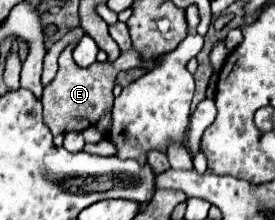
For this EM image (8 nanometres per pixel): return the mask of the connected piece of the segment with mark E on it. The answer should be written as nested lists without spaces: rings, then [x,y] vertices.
[[[78,41],[68,44],[68,46],[62,50],[60,60],[58,60],[58,64],[60,64],[58,74],[56,74],[54,82],[44,88],[44,96],[42,96],[44,124],[50,128],[50,132],[52,132],[54,136],[56,136],[56,134],[66,134],[66,132],[72,132],[72,130],[82,132],[82,130],[86,130],[88,126],[94,126],[106,112],[110,112],[110,110],[112,110],[112,104],[114,104],[112,88],[114,88],[114,80],[116,80],[116,74],[118,74],[118,72],[122,72],[122,70],[132,70],[132,68],[144,68],[144,72],[148,72],[148,70],[152,70],[152,68],[156,66],[156,58],[154,58],[154,60],[144,60],[144,58],[140,56],[140,52],[136,52],[134,48],[130,48],[128,52],[122,52],[120,58],[118,58],[114,64],[108,64],[108,62],[98,64],[98,62],[94,62],[90,68],[80,68],[80,66],[76,66],[76,62],[74,62],[72,57],[73,45],[77,43]]]

